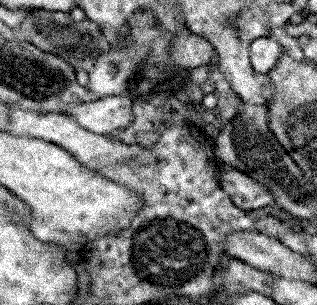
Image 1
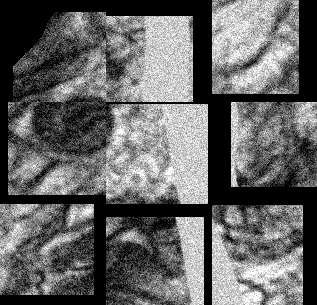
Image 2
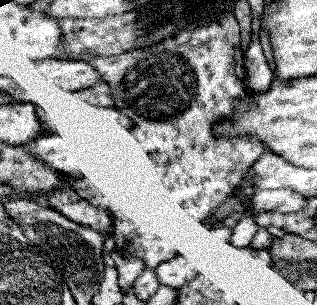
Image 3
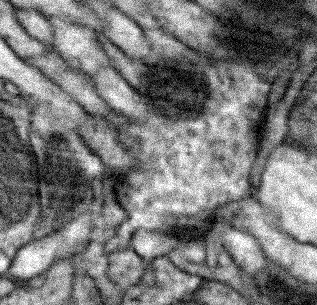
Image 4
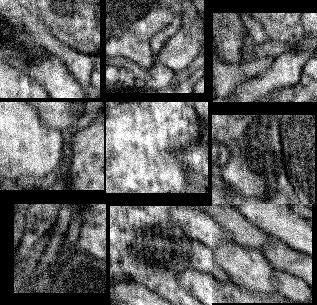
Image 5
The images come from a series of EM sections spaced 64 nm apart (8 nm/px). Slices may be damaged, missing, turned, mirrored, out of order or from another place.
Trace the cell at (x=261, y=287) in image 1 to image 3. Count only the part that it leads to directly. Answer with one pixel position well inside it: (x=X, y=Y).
(x=97, y=95)

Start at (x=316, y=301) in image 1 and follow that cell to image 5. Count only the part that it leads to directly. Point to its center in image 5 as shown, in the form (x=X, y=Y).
(x=248, y=268)

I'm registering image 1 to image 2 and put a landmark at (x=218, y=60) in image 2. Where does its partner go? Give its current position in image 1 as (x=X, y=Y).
(x=69, y=176)

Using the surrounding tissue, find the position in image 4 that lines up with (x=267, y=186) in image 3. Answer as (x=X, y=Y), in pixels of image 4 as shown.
(x=233, y=224)

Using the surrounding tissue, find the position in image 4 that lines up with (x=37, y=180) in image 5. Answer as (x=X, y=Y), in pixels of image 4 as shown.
(x=288, y=153)

